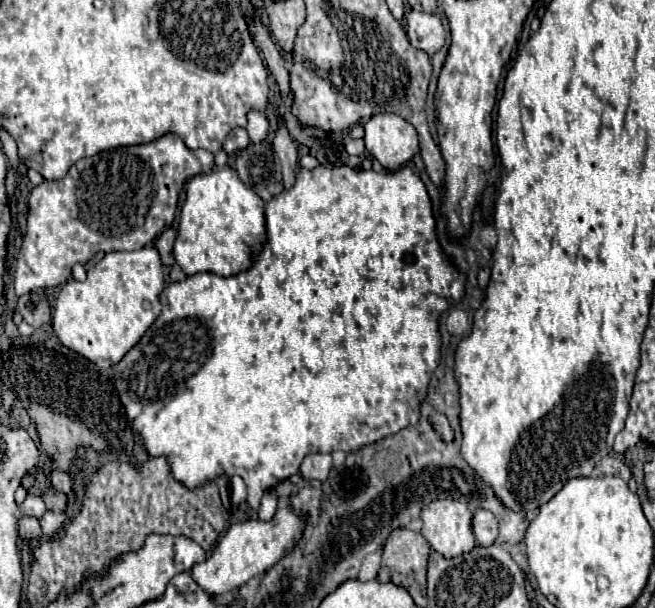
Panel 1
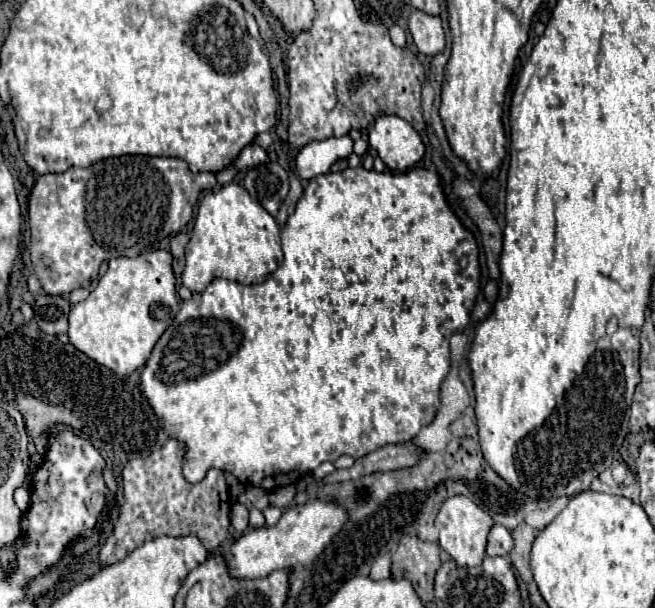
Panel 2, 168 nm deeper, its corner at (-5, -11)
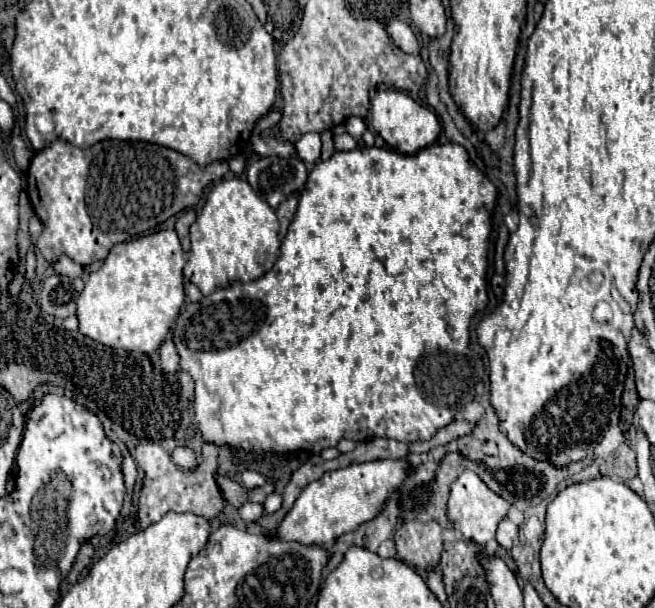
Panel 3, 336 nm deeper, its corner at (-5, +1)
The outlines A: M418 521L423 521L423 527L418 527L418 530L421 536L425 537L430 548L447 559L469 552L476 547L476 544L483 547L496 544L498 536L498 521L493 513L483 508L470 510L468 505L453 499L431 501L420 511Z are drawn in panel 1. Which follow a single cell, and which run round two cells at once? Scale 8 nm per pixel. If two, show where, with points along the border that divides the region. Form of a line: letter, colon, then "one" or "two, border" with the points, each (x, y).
A: two, border (472, 510), (470, 526), (476, 543)

